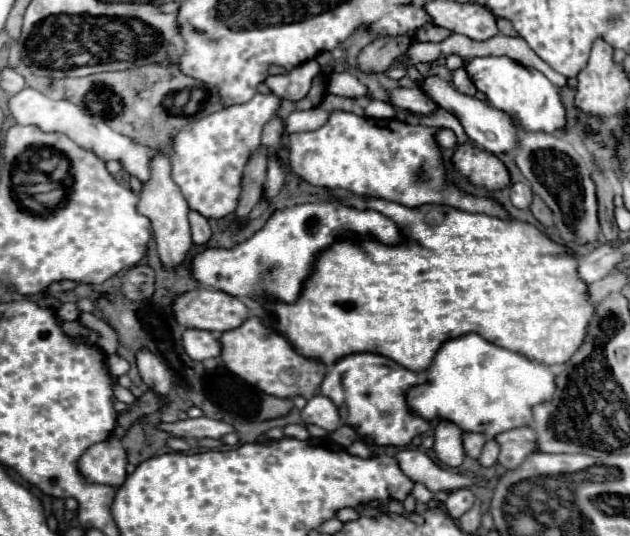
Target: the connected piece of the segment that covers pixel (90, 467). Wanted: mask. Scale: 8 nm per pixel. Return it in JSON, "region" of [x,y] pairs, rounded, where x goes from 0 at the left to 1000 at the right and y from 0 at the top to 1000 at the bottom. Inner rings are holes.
{"region":[[[183,813],[144,832],[125,858],[125,877],[141,899],[173,907],[192,907],[198,899],[198,869],[202,851]]]}

